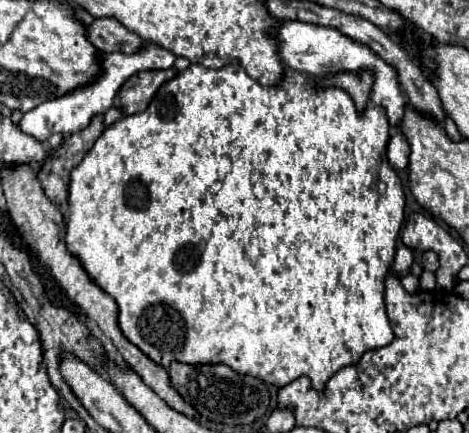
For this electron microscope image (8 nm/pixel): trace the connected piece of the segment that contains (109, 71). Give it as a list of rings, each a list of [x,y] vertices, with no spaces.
[[[146,44],[146,48],[142,48],[140,52],[128,56],[122,52],[114,52],[114,54],[102,54],[102,68],[104,72],[88,86],[82,86],[66,96],[42,102],[40,106],[36,106],[34,110],[26,112],[20,120],[20,130],[34,136],[38,142],[44,142],[46,138],[50,138],[54,132],[60,132],[64,136],[70,136],[74,132],[84,130],[90,124],[90,118],[94,114],[104,114],[112,104],[114,104],[114,96],[118,92],[118,88],[136,72],[140,70],[150,70],[150,68],[158,68],[158,70],[166,70],[170,66],[174,66],[176,56],[170,54],[168,50],[154,46],[154,44]]]

